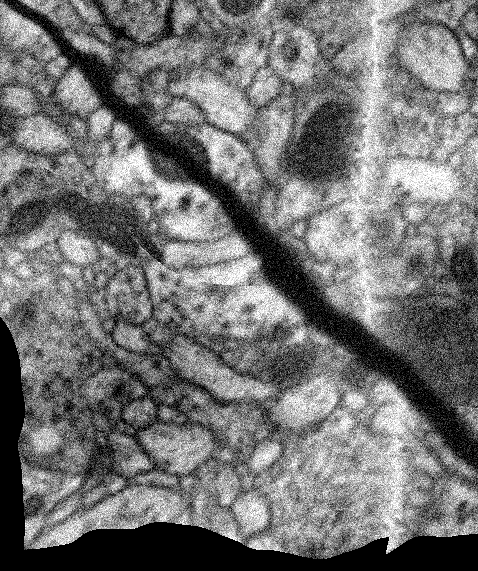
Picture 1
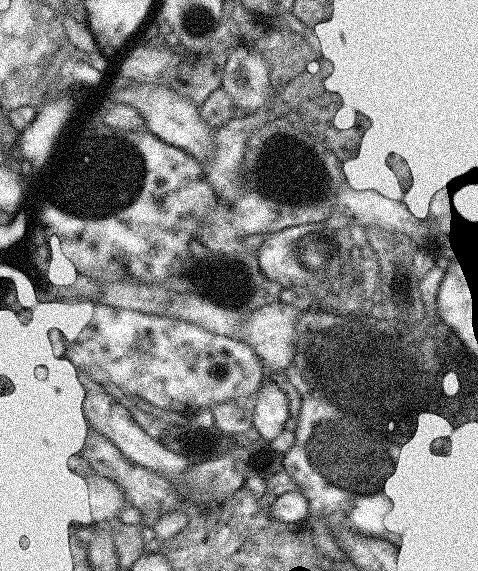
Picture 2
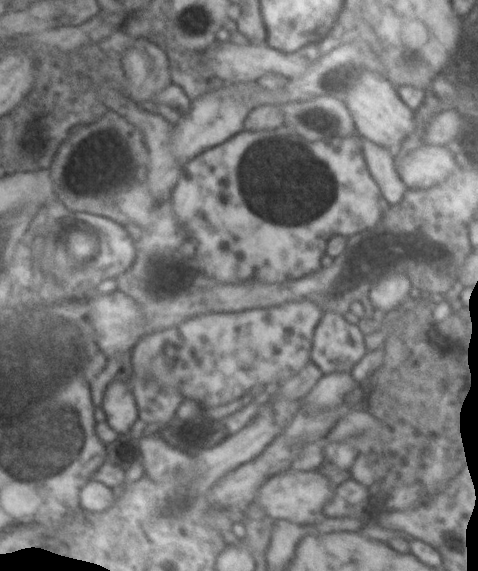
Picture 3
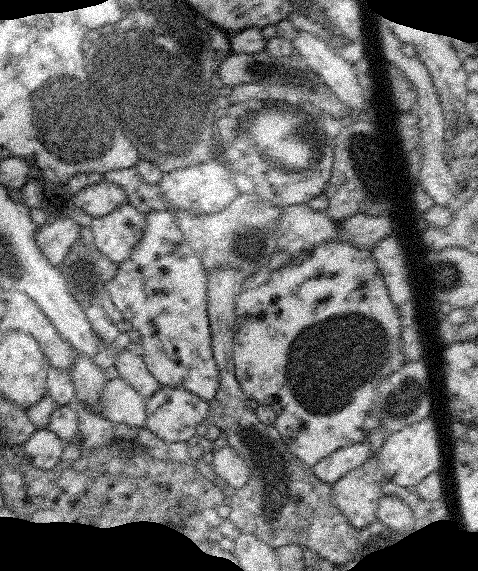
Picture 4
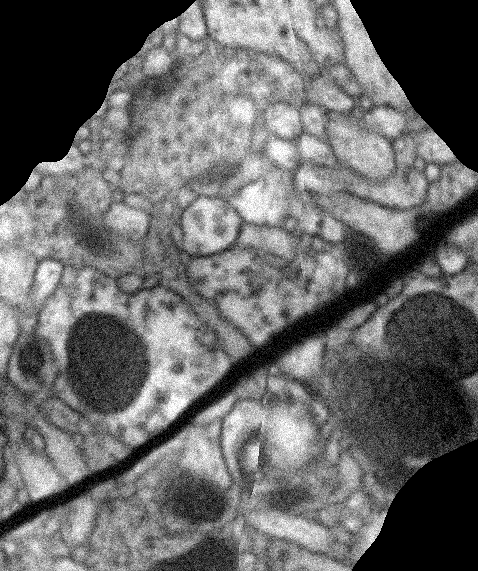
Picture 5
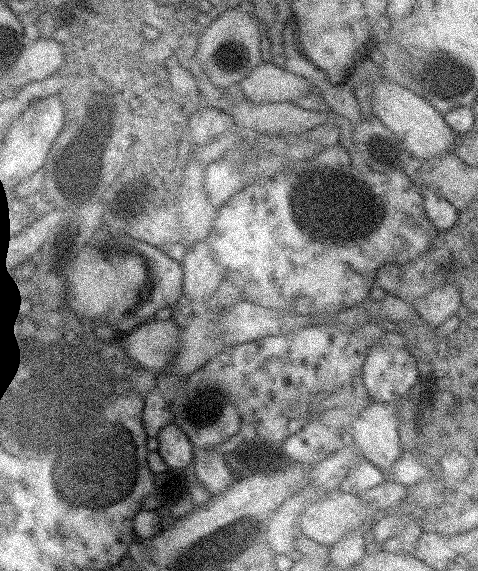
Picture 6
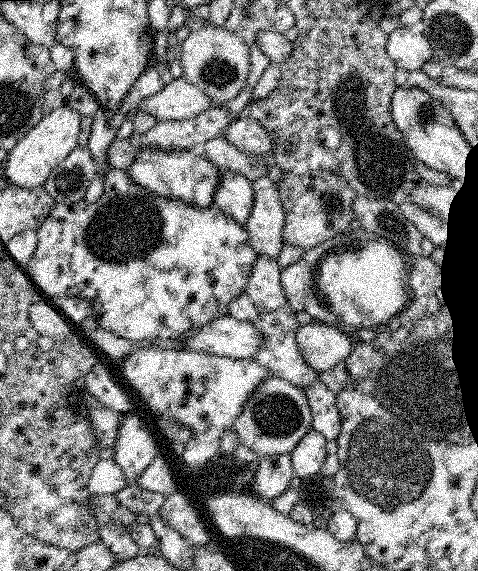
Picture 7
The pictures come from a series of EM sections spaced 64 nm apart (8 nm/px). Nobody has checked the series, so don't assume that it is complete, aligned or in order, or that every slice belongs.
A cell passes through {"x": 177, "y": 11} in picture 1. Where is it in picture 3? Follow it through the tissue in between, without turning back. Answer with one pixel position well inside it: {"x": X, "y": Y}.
{"x": 250, "y": 24}

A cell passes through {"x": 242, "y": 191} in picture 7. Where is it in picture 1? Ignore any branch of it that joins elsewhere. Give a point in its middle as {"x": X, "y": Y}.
{"x": 223, "y": 109}

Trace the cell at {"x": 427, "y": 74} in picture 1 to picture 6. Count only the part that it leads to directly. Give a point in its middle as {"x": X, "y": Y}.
{"x": 28, "y": 141}

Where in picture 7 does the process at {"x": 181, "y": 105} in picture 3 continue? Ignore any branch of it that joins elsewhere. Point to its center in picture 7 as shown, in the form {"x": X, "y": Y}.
{"x": 249, "y": 137}

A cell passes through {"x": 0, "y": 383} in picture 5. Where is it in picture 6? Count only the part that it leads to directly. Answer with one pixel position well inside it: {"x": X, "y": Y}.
{"x": 286, "y": 120}

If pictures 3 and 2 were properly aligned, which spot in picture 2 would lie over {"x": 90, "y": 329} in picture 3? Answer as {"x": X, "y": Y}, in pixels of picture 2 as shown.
{"x": 304, "y": 340}

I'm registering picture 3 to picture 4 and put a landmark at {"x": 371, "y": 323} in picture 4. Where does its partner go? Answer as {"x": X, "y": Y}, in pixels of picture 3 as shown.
{"x": 247, "y": 152}

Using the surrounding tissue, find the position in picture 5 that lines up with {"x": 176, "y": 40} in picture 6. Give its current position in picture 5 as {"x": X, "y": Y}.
{"x": 44, "y": 560}

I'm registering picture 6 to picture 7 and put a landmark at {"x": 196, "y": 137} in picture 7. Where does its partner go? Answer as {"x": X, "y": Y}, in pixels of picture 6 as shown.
{"x": 252, "y": 120}

